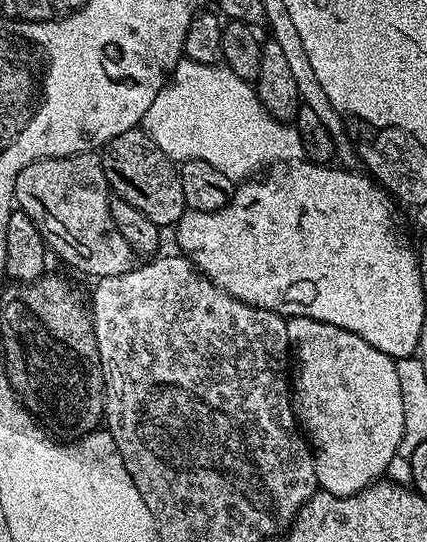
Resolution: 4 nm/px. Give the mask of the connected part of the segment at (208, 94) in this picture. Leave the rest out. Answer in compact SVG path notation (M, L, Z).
M180 61L157 99L153 99L149 111L145 111L141 125L172 161L201 159L236 183L284 160L284 126L267 114L254 84L233 75L233 71L222 63Z

